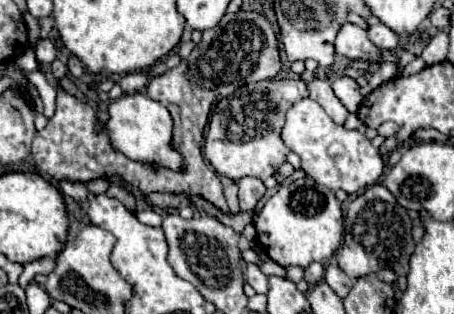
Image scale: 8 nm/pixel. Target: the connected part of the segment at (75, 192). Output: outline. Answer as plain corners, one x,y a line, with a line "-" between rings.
60,181
60,189
62,189
64,195
72,197
78,203
86,201
86,197
88,197
88,191
86,191
84,183
66,183
66,181

